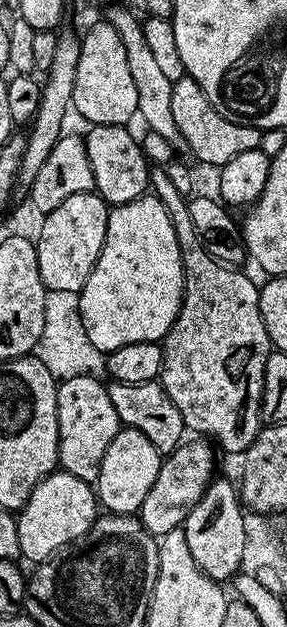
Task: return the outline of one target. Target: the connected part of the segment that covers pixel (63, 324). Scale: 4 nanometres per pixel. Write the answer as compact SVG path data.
M47 290L45 293L43 334L40 335L35 354L58 383L66 381L67 378L98 373L104 365L103 354L95 349L91 338L87 337L78 306L79 300L80 293L75 291Z

